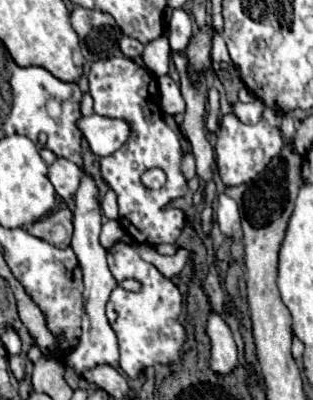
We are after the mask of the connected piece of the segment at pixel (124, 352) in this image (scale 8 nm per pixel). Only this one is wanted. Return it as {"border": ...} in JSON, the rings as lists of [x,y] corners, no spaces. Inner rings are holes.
{"border":[[[123,241],[107,249],[107,263],[115,281],[135,277],[143,285],[139,293],[131,293],[131,291],[125,291],[123,287],[115,287],[107,301],[107,319],[119,339],[121,369],[125,371],[125,375],[131,379],[139,379],[139,375],[147,367],[177,363],[181,347],[187,341],[187,331],[179,323],[181,293],[177,285],[165,275],[161,275],[155,265],[143,261],[139,253]]]}

